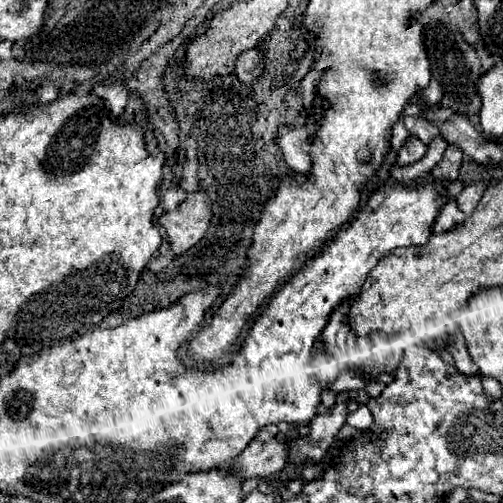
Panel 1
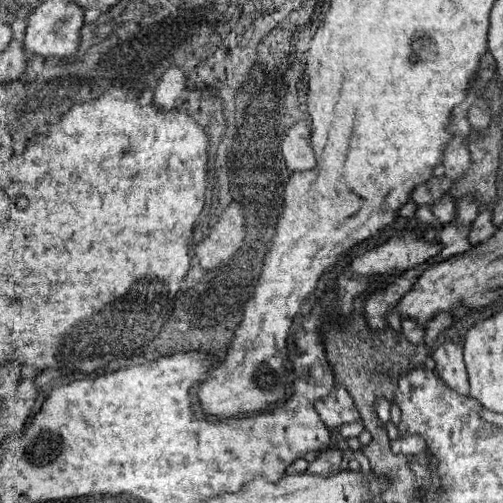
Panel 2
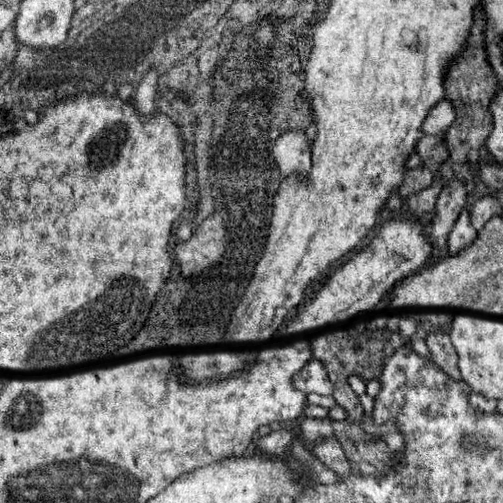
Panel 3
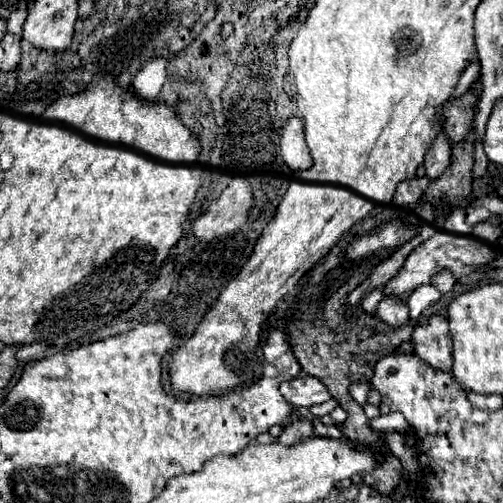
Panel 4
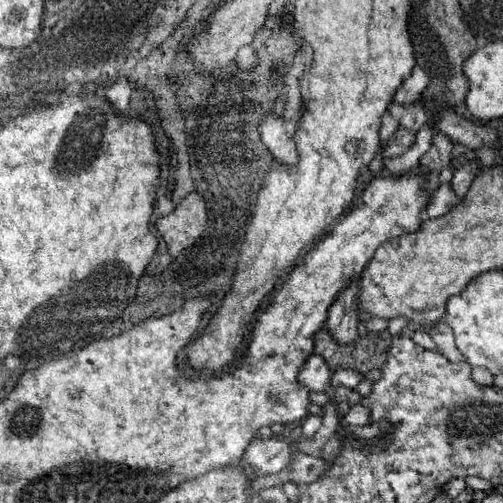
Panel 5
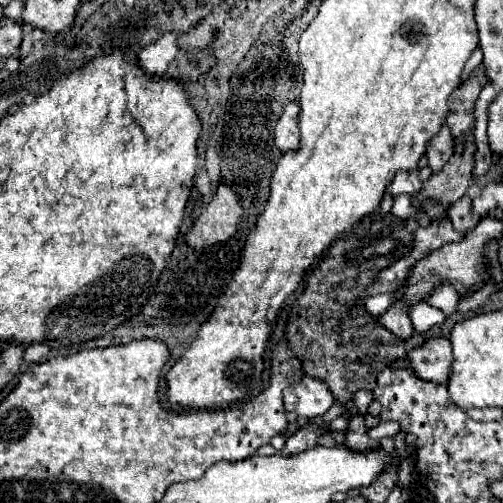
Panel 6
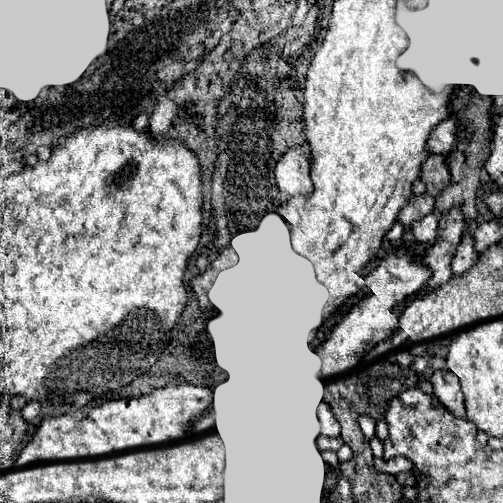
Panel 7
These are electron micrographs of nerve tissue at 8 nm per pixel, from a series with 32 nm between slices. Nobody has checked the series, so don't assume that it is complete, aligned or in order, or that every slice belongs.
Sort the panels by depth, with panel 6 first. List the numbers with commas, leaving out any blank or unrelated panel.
6, 4, 2, 7, 3, 5, 1

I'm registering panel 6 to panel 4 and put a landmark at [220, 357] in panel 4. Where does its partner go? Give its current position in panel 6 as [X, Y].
[223, 369]

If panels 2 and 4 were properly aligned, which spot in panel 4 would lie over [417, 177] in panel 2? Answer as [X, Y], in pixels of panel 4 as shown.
[401, 174]

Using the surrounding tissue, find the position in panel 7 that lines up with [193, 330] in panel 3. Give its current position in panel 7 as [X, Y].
[209, 367]

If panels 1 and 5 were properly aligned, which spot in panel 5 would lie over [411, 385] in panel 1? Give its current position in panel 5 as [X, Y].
[403, 378]

